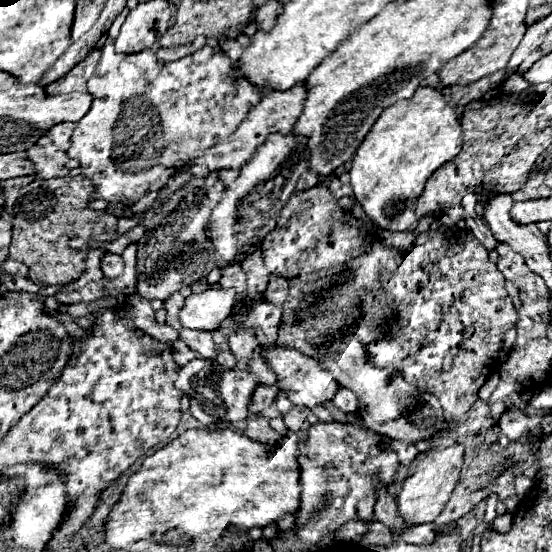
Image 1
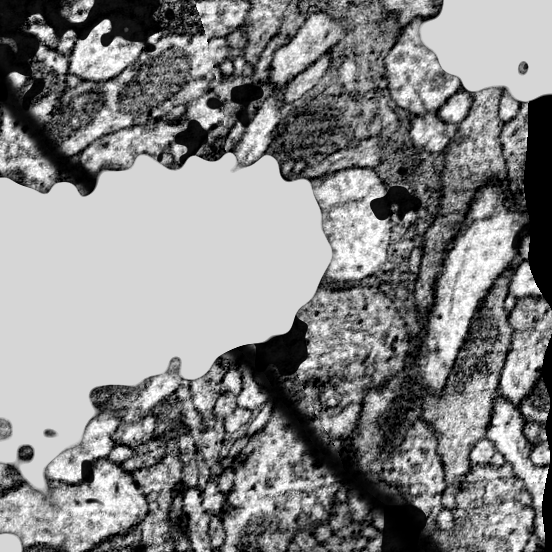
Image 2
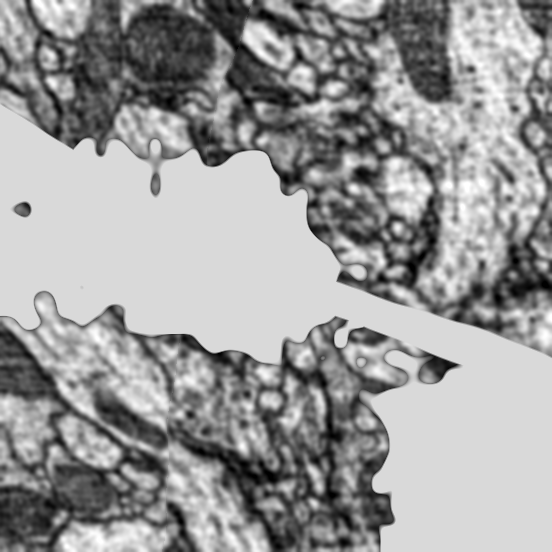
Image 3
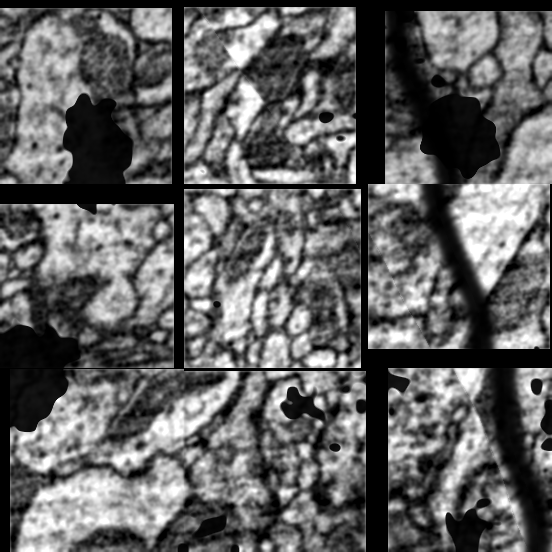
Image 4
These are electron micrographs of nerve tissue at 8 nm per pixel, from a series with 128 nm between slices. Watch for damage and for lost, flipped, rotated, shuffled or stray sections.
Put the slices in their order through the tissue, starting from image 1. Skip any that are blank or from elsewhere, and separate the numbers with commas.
1, 2, 4, 3

